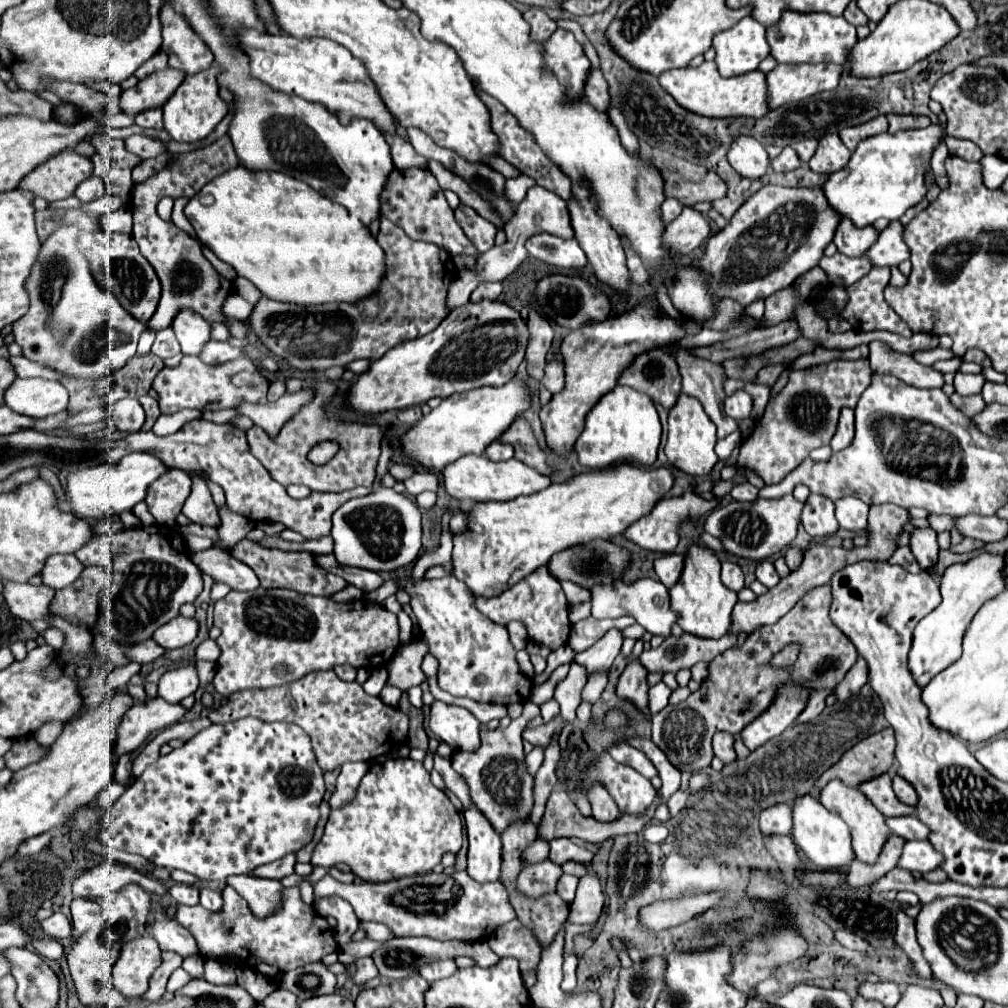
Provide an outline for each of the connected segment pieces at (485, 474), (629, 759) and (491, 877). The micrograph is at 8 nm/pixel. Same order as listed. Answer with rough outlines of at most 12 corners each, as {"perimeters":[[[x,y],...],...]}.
{"perimeters":[[[465,455],[445,467],[459,501],[511,501],[551,479],[519,459]],[[619,741],[607,747],[617,761],[643,777],[657,775],[653,763],[635,747]],[[463,813],[467,873],[477,883],[501,875],[501,837],[485,815]]]}

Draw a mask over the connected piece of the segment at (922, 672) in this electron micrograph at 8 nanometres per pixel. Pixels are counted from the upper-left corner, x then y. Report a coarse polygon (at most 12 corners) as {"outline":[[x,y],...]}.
{"outline":[[1003,555],[949,565],[941,603],[915,627],[919,687],[961,657],[979,607],[1005,583]]}

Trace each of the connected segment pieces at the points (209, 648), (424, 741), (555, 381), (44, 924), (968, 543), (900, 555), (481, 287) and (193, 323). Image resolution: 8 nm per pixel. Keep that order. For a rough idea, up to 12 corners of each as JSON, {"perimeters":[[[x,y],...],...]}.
{"perimeters":[[[205,639],[195,651],[195,659],[215,663],[219,659],[219,645]],[[407,693],[399,709],[411,717],[409,747],[427,749],[429,737],[423,729],[423,715],[411,703]],[[547,363],[541,385],[553,395],[563,391],[563,365]],[[63,913],[41,921],[51,939],[71,937],[71,923]],[[965,537],[950,550],[955,553],[967,553],[985,546],[982,541]],[[909,547],[897,549],[887,563],[905,571],[921,571]],[[481,281],[471,293],[471,301],[497,299],[503,285]],[[179,311],[171,329],[181,353],[199,357],[213,327],[195,311]]]}

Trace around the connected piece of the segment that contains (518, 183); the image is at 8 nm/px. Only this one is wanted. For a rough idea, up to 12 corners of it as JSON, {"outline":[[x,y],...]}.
{"outline":[[527,175],[505,181],[505,195],[517,205],[535,181]]}

